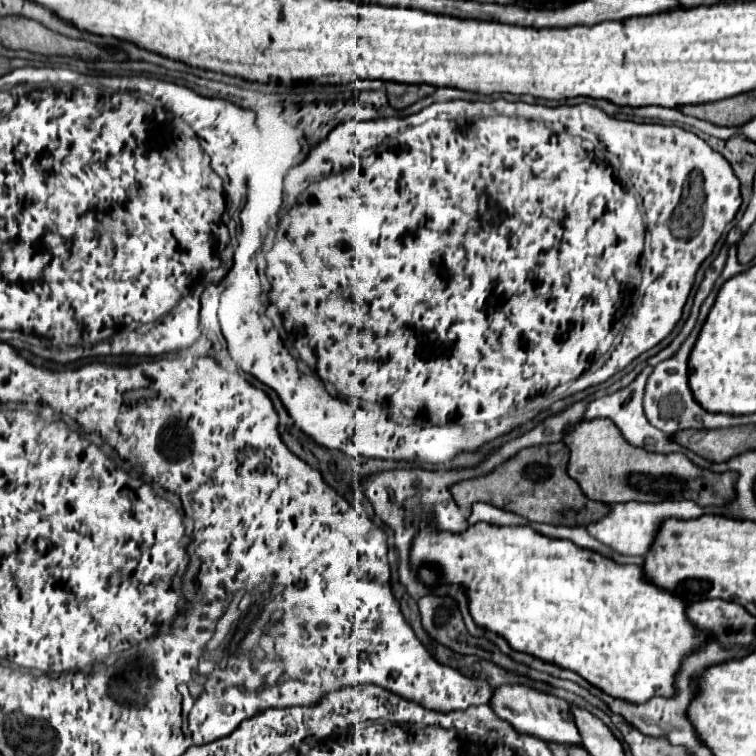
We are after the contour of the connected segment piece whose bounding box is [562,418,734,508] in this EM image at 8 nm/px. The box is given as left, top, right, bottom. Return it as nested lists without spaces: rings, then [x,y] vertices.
[[[606,418],[584,420],[564,428],[562,442],[570,450],[568,476],[578,482],[580,490],[604,504],[616,502],[660,502],[660,500],[694,500],[700,506],[722,508],[734,498],[734,472],[712,474],[694,466],[682,452],[654,454],[630,446],[616,426]]]

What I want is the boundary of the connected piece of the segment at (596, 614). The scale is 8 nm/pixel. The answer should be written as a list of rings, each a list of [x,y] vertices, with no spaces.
[[[424,516],[420,530],[410,546],[410,570],[416,574],[416,578],[428,586],[434,588],[438,584],[460,584],[468,596],[468,610],[476,622],[476,626],[486,628],[490,632],[496,632],[498,636],[502,636],[512,650],[516,652],[526,652],[530,656],[540,658],[542,662],[552,662],[560,668],[572,670],[576,674],[580,674],[586,682],[590,682],[592,686],[600,688],[604,694],[614,696],[614,698],[622,698],[628,702],[646,702],[646,698],[652,698],[654,694],[674,694],[674,674],[680,668],[680,662],[686,654],[690,654],[696,646],[700,646],[708,634],[702,634],[700,630],[694,630],[694,626],[690,626],[688,618],[686,618],[686,602],[670,592],[658,592],[658,588],[650,582],[644,580],[642,576],[642,568],[640,566],[622,566],[602,554],[578,548],[576,544],[572,544],[570,540],[554,540],[548,536],[538,534],[536,530],[532,530],[530,526],[492,526],[488,522],[478,522],[474,526],[470,526],[466,532],[446,532],[446,530],[438,530],[434,526],[434,518]]]

